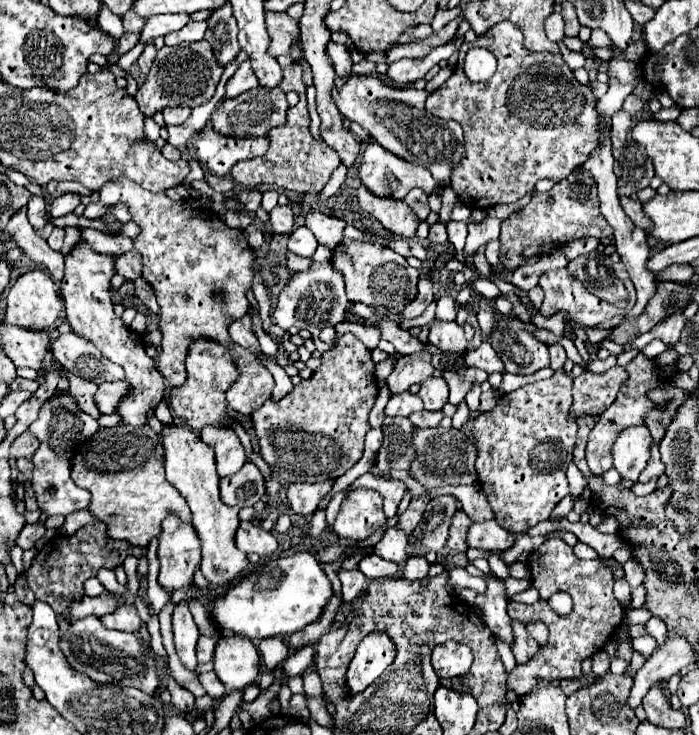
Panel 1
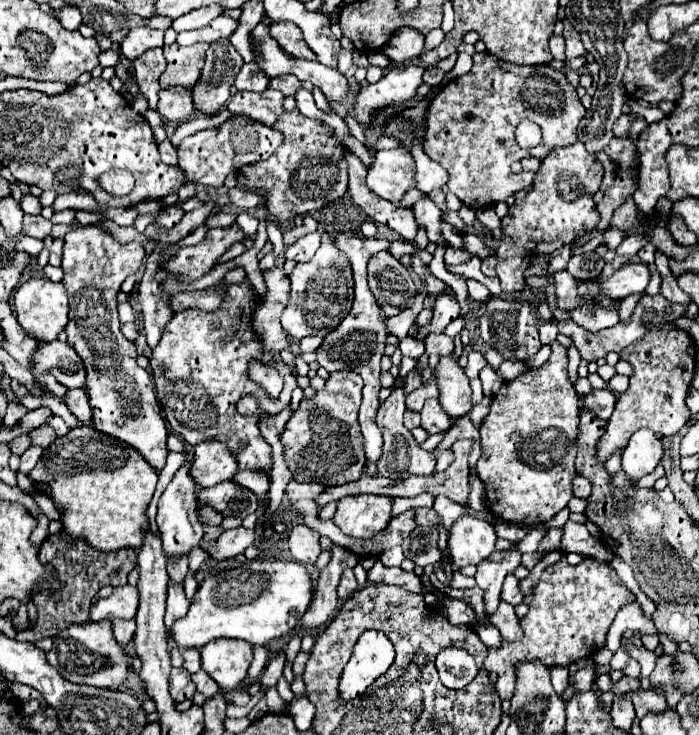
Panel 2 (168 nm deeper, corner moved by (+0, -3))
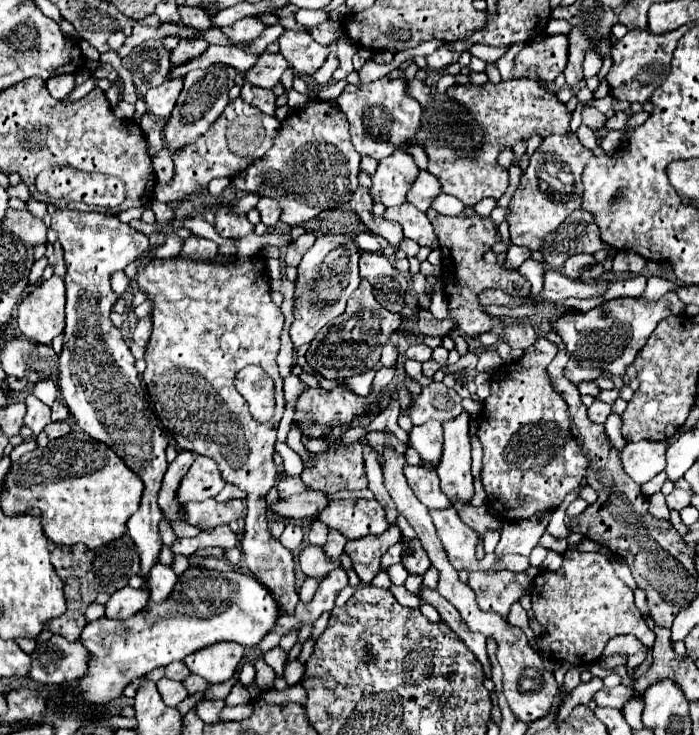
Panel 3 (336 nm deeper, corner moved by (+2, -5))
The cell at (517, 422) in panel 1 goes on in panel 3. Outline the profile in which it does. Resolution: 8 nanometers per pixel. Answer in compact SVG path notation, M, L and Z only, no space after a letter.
M538 337L534 345L524 349L524 355L514 367L510 367L510 371L496 371L492 375L490 397L484 399L484 407L478 417L476 435L484 449L482 485L488 501L498 503L498 513L506 519L528 519L536 513L544 513L544 509L550 511L552 507L558 507L586 475L588 461L570 433L568 405L564 405L564 399L552 389L548 381L546 365L552 361L552 357L556 357L556 345L546 337Z

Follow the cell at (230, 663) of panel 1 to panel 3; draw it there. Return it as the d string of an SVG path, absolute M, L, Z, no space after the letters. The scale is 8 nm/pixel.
M216 643L210 645L208 649L200 649L184 659L184 665L190 669L190 673L196 673L204 677L208 683L224 683L228 681L240 661L244 657L244 647L242 645L232 645L232 643Z

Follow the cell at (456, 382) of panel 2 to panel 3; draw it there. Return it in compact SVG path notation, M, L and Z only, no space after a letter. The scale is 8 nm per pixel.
M464 411L456 421L444 423L444 457L440 459L438 465L438 477L440 477L440 489L448 497L450 505L454 503L464 503L468 505L474 487L472 487L472 473L470 473L470 435L468 435L468 413Z

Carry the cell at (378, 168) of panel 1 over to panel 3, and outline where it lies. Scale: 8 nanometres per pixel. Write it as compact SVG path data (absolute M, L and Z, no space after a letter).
M396 149L396 153L378 163L378 171L372 177L372 199L386 207L402 205L416 177L418 167L412 155L404 149Z

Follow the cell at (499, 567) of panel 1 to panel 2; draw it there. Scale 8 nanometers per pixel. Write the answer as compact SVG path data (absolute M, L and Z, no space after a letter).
M510 573L510 575L506 577L506 581L504 581L502 599L504 599L506 603L510 603L510 605L518 605L518 603L522 603L522 599L524 599L524 595L522 595L520 589L518 589L518 579L516 579L514 573Z

